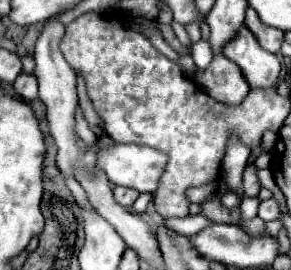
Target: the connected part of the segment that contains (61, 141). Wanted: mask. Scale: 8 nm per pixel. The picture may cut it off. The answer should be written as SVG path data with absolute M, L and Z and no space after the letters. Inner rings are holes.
M53 16L49 22L45 22L45 30L41 32L37 44L35 44L35 76L39 82L39 100L47 106L47 122L49 122L49 132L59 148L57 152L57 166L61 172L67 176L75 176L73 164L77 156L81 154L81 148L85 148L85 142L75 134L75 108L77 108L77 88L75 88L75 72L63 58L59 44L65 36L65 26L59 22L59 16Z

